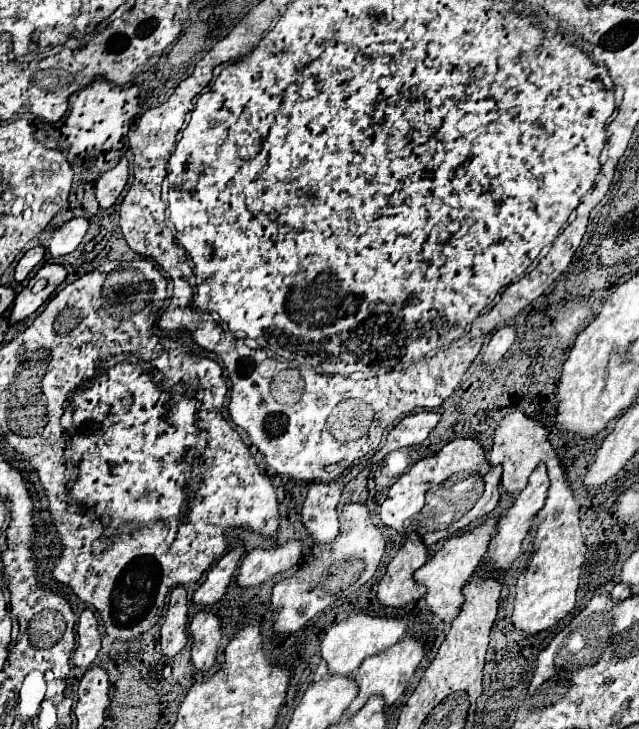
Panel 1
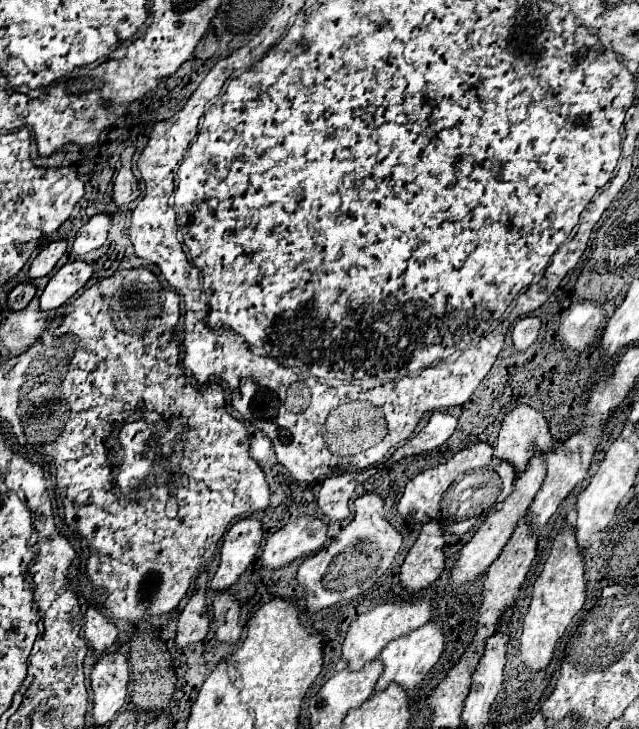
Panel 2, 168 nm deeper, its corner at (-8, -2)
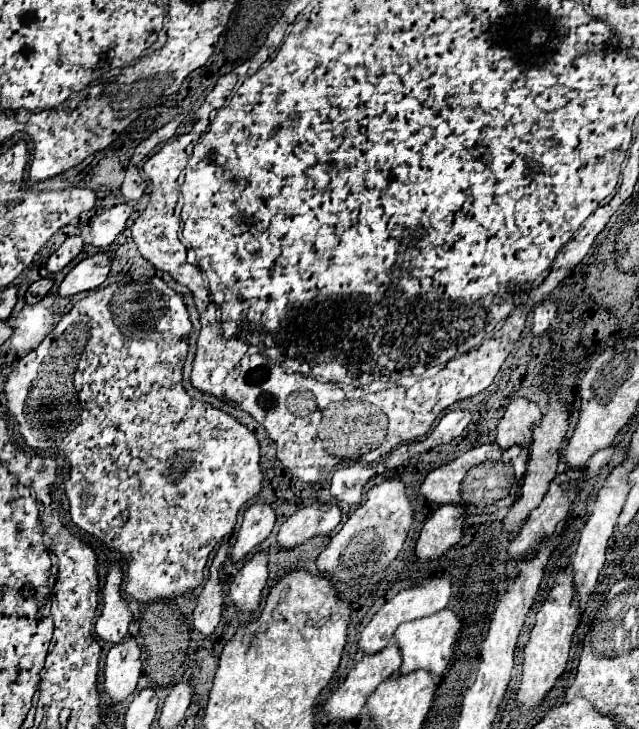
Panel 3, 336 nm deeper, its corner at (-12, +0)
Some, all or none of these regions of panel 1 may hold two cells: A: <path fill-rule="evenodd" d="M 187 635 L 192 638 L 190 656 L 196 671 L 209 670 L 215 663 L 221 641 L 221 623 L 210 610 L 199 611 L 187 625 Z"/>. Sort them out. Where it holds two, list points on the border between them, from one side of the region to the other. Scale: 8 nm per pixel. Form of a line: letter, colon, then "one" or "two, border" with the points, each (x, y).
A: one

